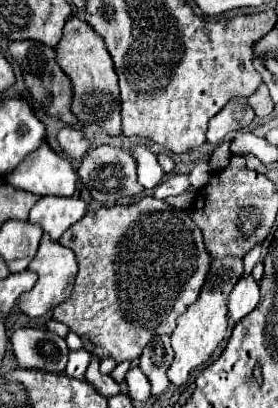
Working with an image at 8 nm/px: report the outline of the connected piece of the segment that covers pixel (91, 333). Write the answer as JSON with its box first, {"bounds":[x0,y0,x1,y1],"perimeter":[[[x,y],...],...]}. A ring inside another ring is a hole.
{"bounds":[53,198,211,364],"perimeter":[[[139,198],[139,202],[133,202],[131,206],[113,206],[113,208],[99,208],[99,210],[89,210],[77,224],[73,224],[61,238],[59,238],[59,244],[71,248],[77,256],[77,264],[79,264],[79,272],[77,272],[77,278],[75,278],[75,288],[73,288],[73,294],[63,302],[59,304],[55,310],[53,310],[53,318],[67,324],[81,340],[83,340],[83,348],[87,352],[91,352],[93,356],[97,358],[113,358],[117,364],[119,362],[125,362],[125,360],[135,360],[141,356],[141,350],[147,346],[147,342],[151,340],[151,336],[159,334],[171,334],[173,328],[175,328],[175,320],[177,316],[181,316],[189,304],[195,302],[195,298],[199,296],[199,290],[205,282],[205,276],[207,276],[207,270],[209,270],[209,260],[211,256],[207,254],[205,246],[203,246],[203,236],[201,236],[201,230],[197,230],[197,238],[195,238],[195,224],[189,216],[187,210],[177,210],[173,206],[169,206],[167,202],[163,200],[157,200],[157,198]]]}

